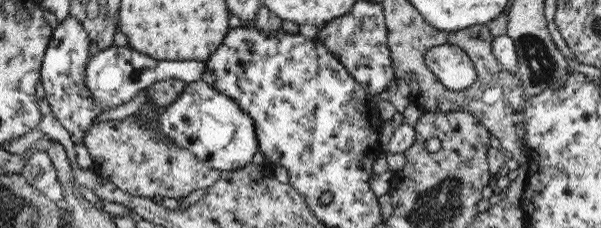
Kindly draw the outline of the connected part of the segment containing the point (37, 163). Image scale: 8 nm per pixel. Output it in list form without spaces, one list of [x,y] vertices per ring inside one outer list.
[[[44,149],[32,154],[30,158],[25,158],[25,166],[21,170],[21,176],[26,183],[35,187],[40,194],[59,205],[59,200],[63,196],[61,183],[57,180],[52,164]]]

